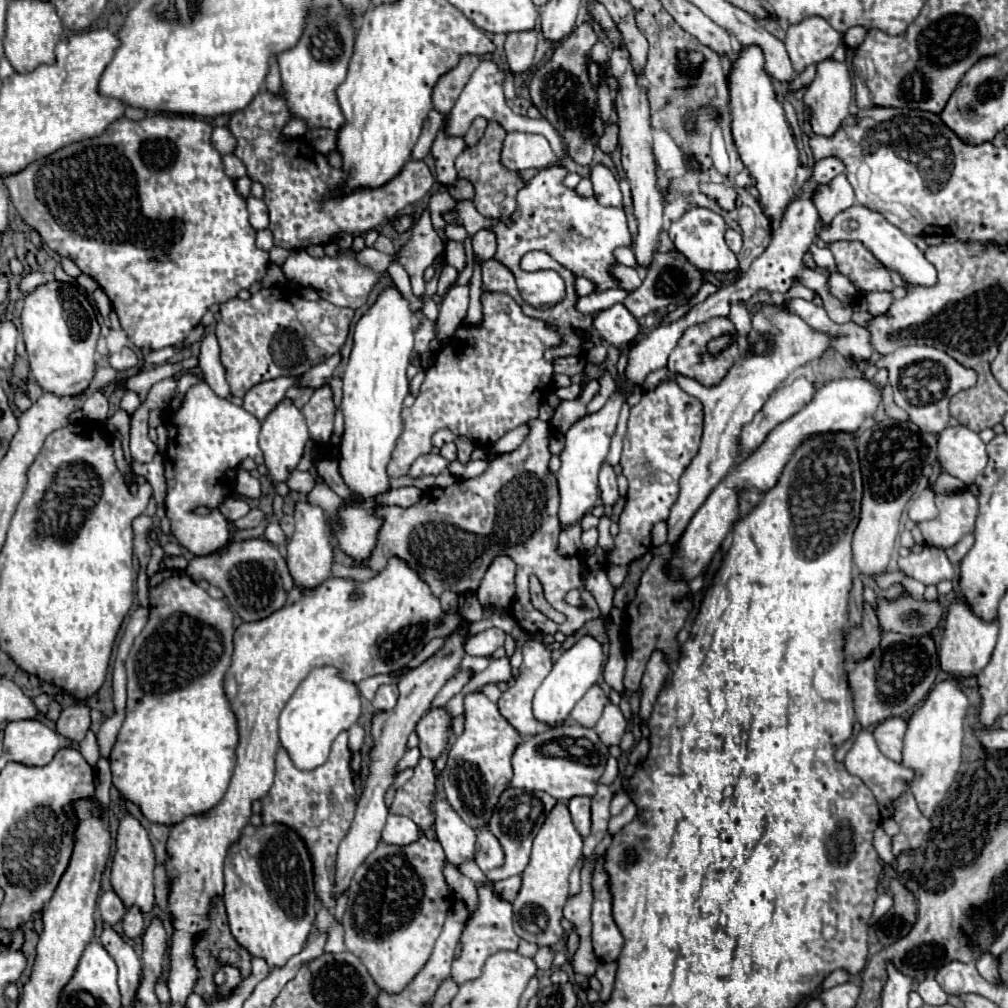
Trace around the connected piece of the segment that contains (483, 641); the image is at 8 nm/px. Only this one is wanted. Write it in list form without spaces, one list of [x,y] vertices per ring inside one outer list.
[[[490,628],[468,638],[464,644],[464,652],[470,656],[492,656],[496,648],[504,646],[504,640],[506,640],[506,634],[502,630]]]

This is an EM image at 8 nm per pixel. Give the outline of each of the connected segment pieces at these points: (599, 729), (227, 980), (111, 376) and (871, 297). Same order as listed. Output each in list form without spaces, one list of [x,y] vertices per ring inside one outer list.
[[[606,704],[600,720],[594,726],[594,732],[602,738],[602,742],[606,746],[612,746],[612,744],[620,744],[620,740],[626,732],[626,726],[628,726],[628,722],[626,722],[622,710],[614,704]]]
[[[220,966],[214,980],[220,986],[222,998],[228,998],[232,994],[232,990],[240,984],[240,972],[238,972],[238,968],[232,968],[232,966]]]
[[[98,368],[98,370],[96,370],[96,376],[94,376],[92,384],[90,384],[90,390],[108,386],[108,384],[112,384],[112,382],[116,382],[116,372],[114,372],[112,368]]]
[[[870,292],[870,294],[866,294],[866,300],[870,304],[872,314],[882,314],[888,310],[888,306],[894,298],[890,292]]]

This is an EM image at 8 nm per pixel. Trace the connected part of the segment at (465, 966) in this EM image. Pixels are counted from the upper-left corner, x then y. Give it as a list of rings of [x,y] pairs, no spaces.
[[[480,888],[478,896],[480,896],[480,906],[470,916],[470,920],[466,922],[462,938],[460,938],[460,942],[462,942],[462,954],[452,964],[452,978],[458,984],[478,978],[482,974],[484,962],[492,954],[496,954],[500,950],[518,950],[518,946],[520,946],[520,938],[512,930],[512,906],[510,906],[510,902],[498,898],[492,892],[492,888],[490,890],[488,888]]]

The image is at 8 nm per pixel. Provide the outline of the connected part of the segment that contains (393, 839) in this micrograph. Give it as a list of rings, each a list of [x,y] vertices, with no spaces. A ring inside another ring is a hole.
[[[388,814],[380,842],[394,844],[394,846],[406,846],[406,844],[414,842],[416,838],[418,838],[418,828],[410,818]]]

